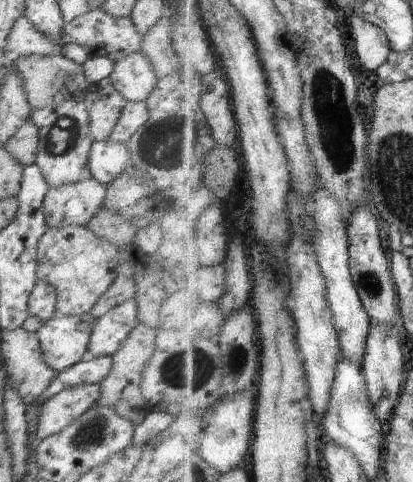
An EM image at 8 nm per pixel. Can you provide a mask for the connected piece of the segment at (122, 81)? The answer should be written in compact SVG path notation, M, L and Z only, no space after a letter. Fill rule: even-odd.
M135 52L113 66L109 81L128 102L146 102L158 77L148 57Z

